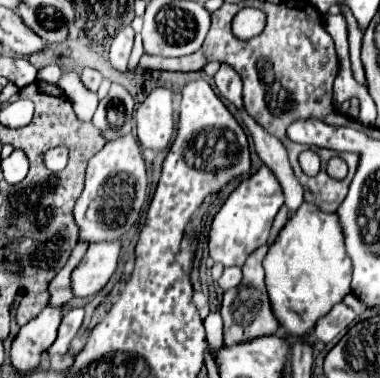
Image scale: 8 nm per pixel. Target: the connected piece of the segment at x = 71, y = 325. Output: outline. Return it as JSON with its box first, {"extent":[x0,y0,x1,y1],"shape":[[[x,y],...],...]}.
{"extent":[48,309,84,357],"shape":[[[70,309],[70,311],[64,315],[62,325],[60,325],[60,329],[58,329],[58,337],[56,337],[56,341],[52,343],[52,347],[48,349],[48,355],[50,355],[50,357],[52,357],[52,355],[58,355],[58,353],[62,355],[62,353],[68,351],[68,345],[70,345],[70,341],[76,337],[82,321],[84,321],[84,309]]]}

